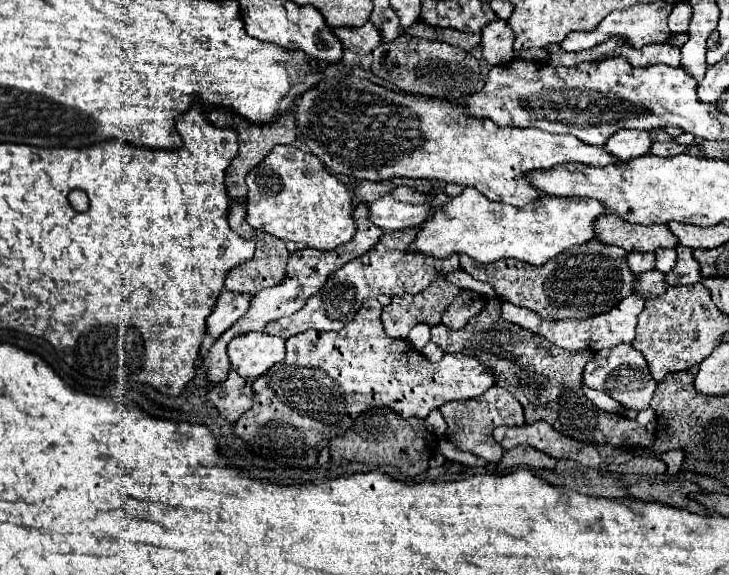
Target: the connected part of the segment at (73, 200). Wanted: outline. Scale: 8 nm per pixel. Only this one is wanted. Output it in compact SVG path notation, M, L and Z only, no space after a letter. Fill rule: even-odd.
M72 190L70 194L68 194L68 200L70 200L70 204L72 204L72 208L76 210L76 212L86 212L88 210L88 196L86 196L86 192L82 192L82 190Z

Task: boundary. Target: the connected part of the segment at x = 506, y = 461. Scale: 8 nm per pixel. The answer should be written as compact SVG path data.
M516 446L508 450L500 460L500 470L516 470L516 468L532 468L532 470L554 470L556 460L528 446Z

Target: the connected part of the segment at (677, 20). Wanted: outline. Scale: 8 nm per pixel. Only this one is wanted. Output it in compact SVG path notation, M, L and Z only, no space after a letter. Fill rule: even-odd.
M680 2L674 12L668 18L668 26L670 26L670 38L676 34L684 34L688 32L688 22L690 22L690 4L688 2Z

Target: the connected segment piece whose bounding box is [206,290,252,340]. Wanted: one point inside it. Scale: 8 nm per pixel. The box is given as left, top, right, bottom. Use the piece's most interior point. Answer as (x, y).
(230, 306)

